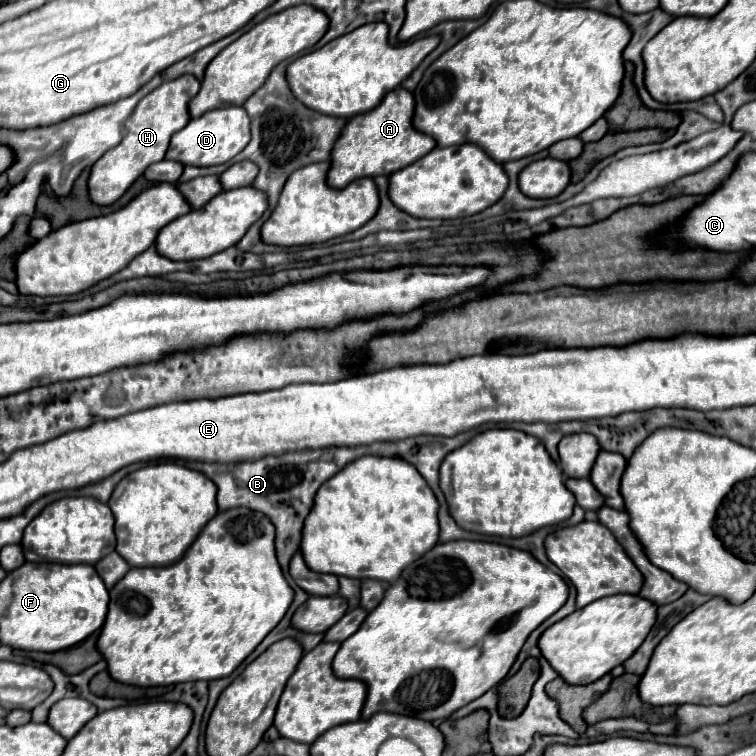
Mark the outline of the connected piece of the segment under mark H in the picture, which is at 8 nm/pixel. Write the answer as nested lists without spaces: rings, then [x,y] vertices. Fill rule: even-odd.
[[[184,74],[172,82],[164,82],[148,96],[144,96],[134,112],[128,116],[124,124],[124,140],[108,150],[90,172],[88,192],[94,204],[110,206],[114,204],[142,174],[150,164],[164,160],[172,134],[176,134],[184,124],[188,124],[188,102],[198,94],[200,82],[192,74]]]

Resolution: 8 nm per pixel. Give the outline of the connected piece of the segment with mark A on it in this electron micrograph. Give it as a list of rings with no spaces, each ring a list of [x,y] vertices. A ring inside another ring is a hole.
[[[398,86],[384,96],[380,106],[366,114],[350,118],[340,134],[340,140],[334,144],[328,184],[332,188],[344,188],[352,180],[366,176],[390,176],[392,172],[398,172],[400,168],[406,168],[406,164],[414,164],[414,160],[420,160],[422,156],[432,152],[436,148],[436,142],[432,140],[432,136],[426,136],[412,126],[412,116],[414,96],[406,88]]]

